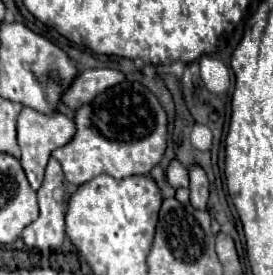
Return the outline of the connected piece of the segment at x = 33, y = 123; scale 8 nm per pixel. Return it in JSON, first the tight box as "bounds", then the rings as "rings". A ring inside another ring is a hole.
{"bounds":[17,108,75,190],"rings":[[[33,108],[21,110],[21,114],[17,118],[17,138],[19,138],[19,146],[21,146],[21,166],[27,174],[33,190],[37,190],[43,182],[43,172],[45,172],[45,166],[47,166],[47,160],[49,160],[51,152],[59,146],[65,146],[73,138],[73,134],[75,134],[75,122],[61,112],[43,114],[43,112],[37,112]]]}

